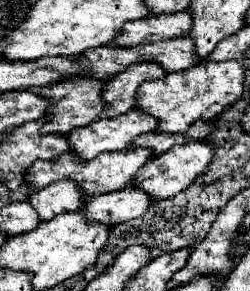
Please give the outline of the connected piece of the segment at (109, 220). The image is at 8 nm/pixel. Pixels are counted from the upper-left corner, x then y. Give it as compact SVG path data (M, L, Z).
M127 186L125 190L119 190L119 192L85 198L85 208L87 208L89 220L115 226L115 224L121 224L145 214L145 210L153 202L155 200L143 188Z

